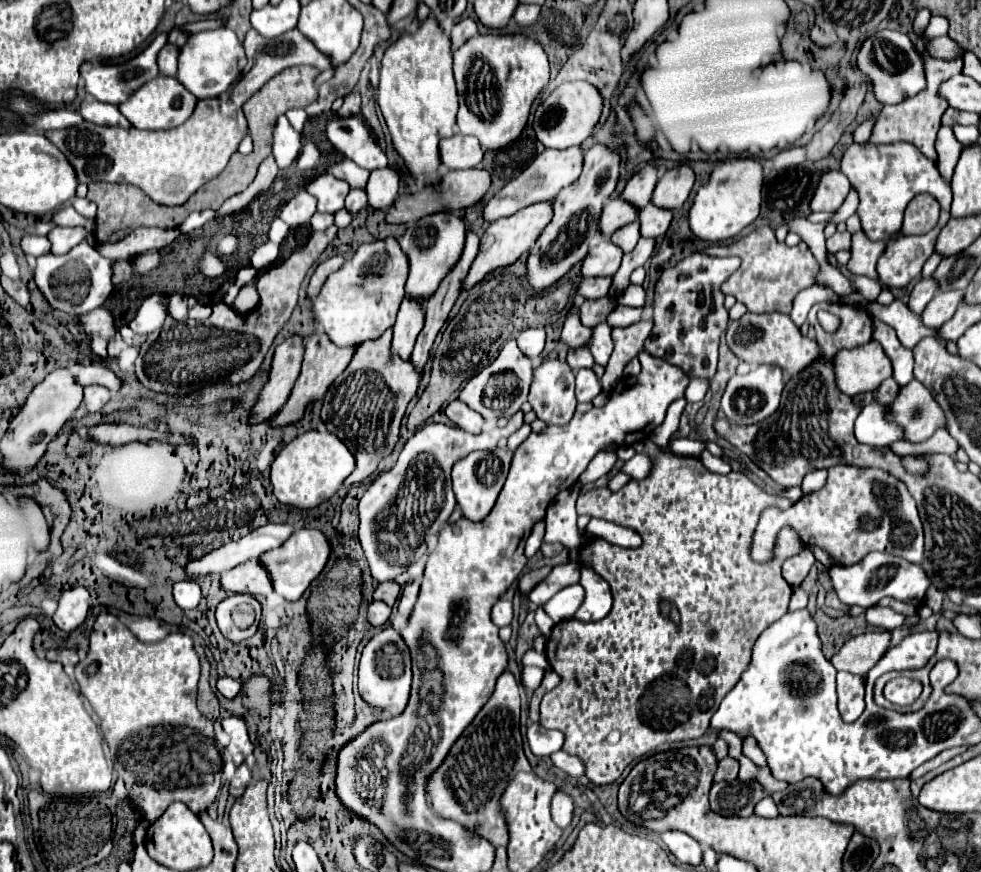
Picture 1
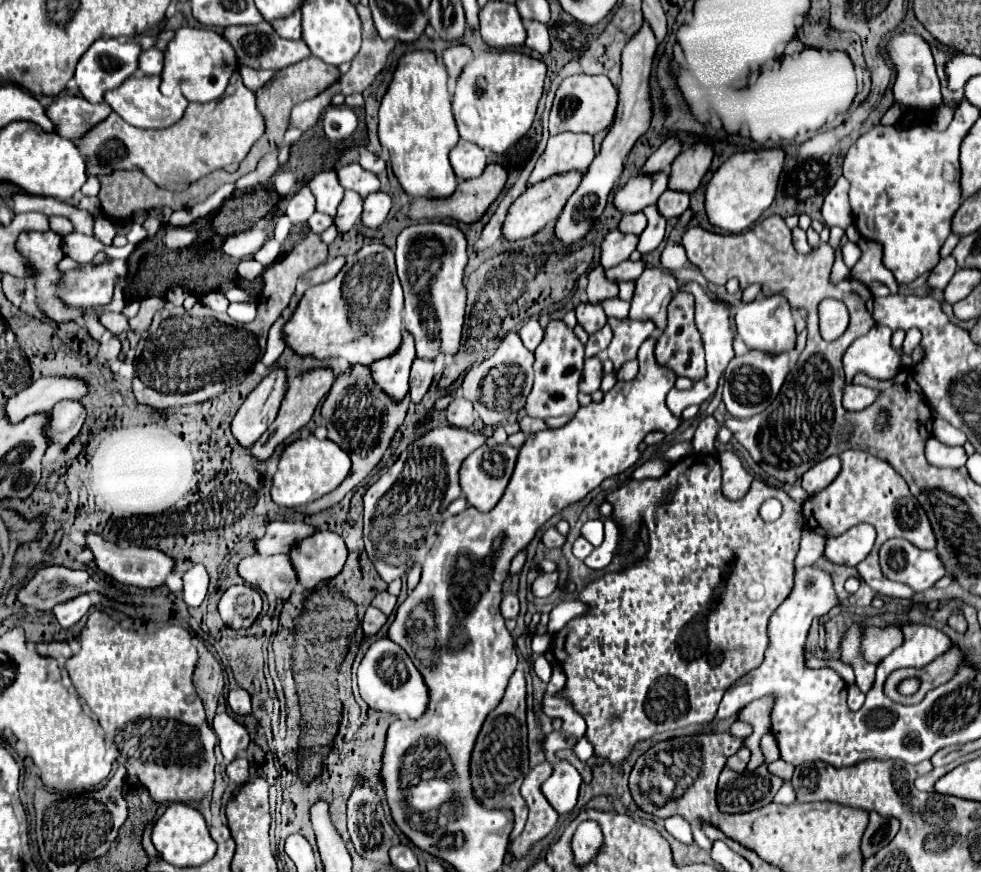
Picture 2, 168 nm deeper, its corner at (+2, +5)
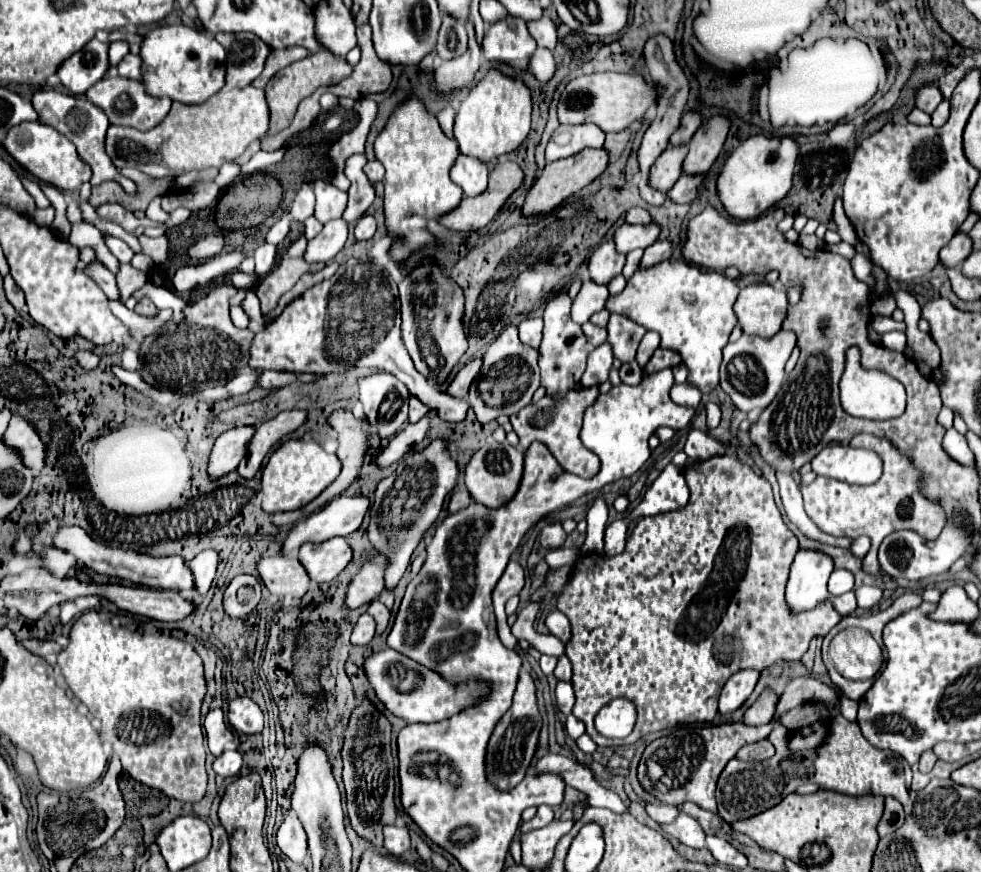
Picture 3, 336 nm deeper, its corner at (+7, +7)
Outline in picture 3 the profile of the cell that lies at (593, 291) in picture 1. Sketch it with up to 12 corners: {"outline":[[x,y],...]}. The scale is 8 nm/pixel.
{"outline":[[657,241],[645,249],[641,265],[671,259],[675,245]]}

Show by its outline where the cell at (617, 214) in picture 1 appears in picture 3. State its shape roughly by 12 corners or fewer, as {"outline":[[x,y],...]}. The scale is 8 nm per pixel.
{"outline":[[669,147],[651,167],[651,187],[667,193],[683,175],[687,147]]}

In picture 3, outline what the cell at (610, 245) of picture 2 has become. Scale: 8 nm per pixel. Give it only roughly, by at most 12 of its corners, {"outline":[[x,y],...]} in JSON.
{"outline":[[621,225],[615,231],[619,253],[647,249],[659,239],[661,227]]}

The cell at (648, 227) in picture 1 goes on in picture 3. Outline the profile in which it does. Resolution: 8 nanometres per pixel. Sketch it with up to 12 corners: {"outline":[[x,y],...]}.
{"outline":[[683,173],[669,189],[675,203],[691,203],[705,175]]}

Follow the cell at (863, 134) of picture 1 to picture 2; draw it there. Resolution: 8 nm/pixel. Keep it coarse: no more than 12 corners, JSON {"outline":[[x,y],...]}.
{"outline":[[894,103],[883,115],[881,123],[892,125],[903,116],[902,106]]}

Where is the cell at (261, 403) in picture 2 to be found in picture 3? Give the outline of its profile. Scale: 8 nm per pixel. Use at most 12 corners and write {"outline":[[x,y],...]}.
{"outline":[[255,427],[223,433],[209,455],[207,475],[215,483],[235,471]]}

